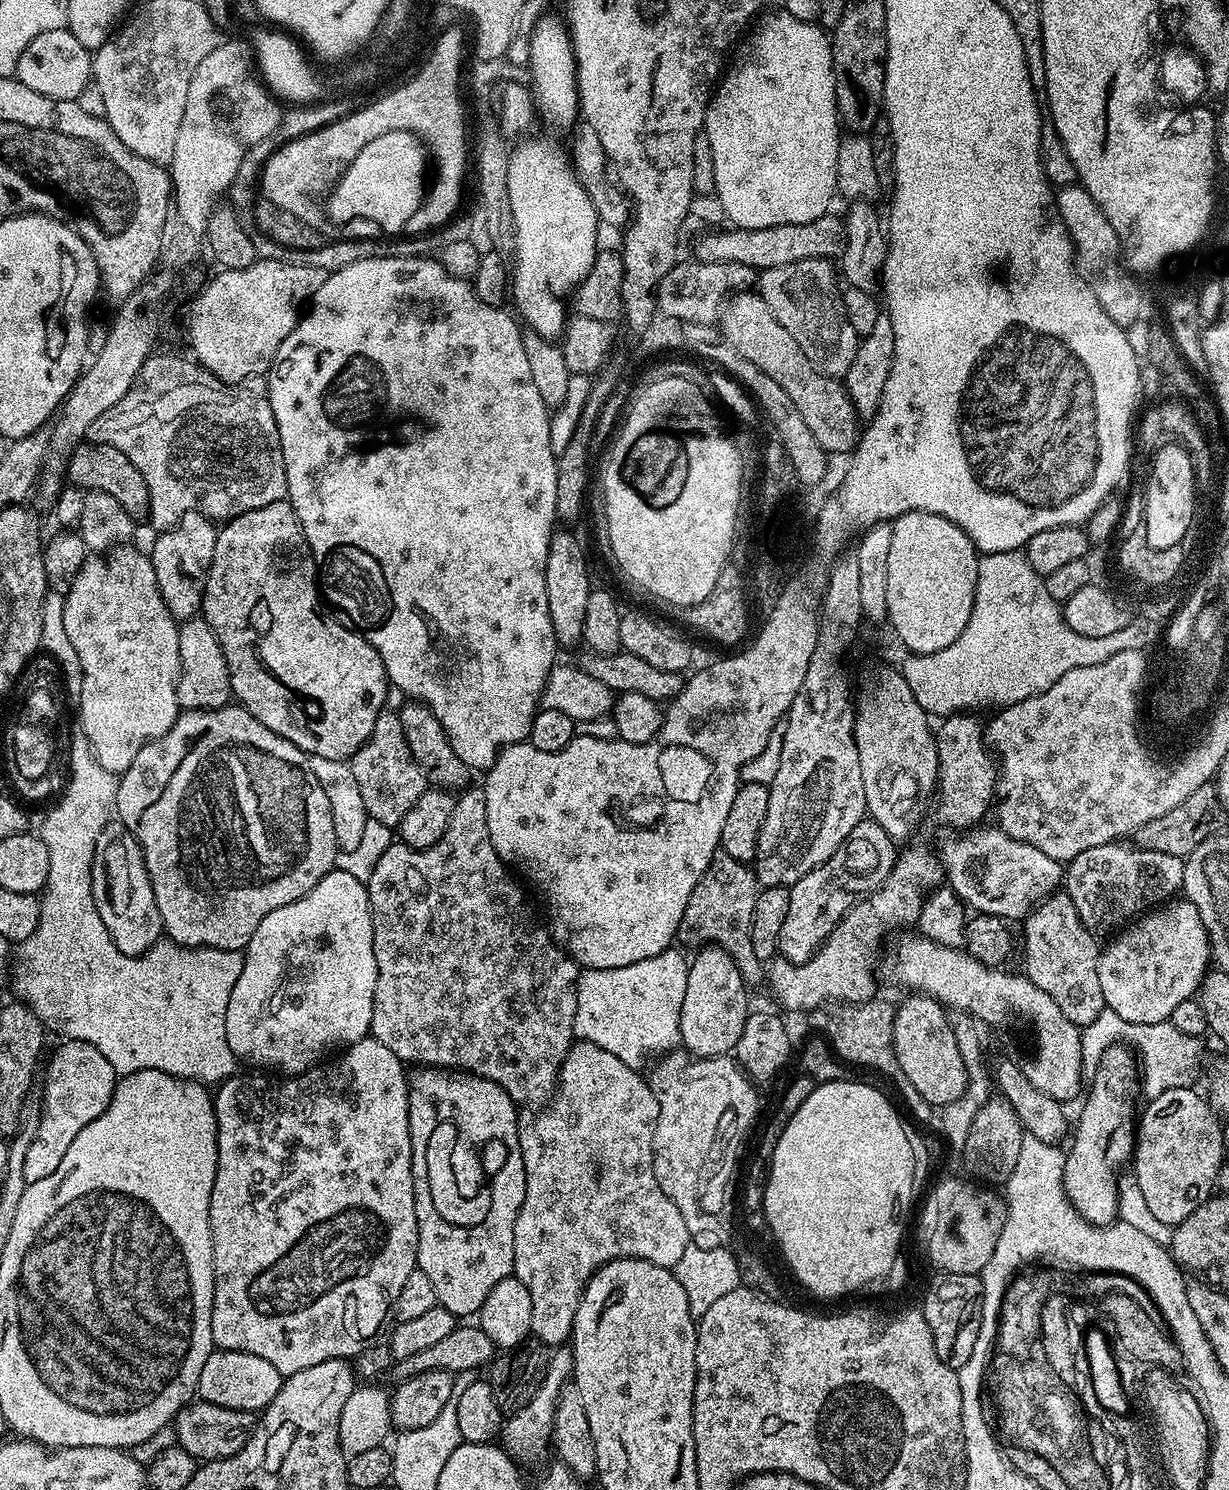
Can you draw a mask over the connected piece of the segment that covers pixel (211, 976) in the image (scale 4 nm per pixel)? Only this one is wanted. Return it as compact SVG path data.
M83 734L72 736L72 749L69 750L69 766L66 783L59 793L56 805L48 812L44 825L38 829L38 835L43 840L46 850L50 850L50 874L46 878L42 889L40 902L40 921L38 930L28 940L19 941L20 961L14 964L14 984L16 980L16 992L21 1001L32 1009L34 1014L49 1029L57 1028L61 1037L77 1040L78 1042L90 1042L94 1050L98 1050L106 1057L106 1062L114 1066L117 1077L129 1076L138 1070L162 1070L171 1076L181 1076L184 1080L195 1080L205 1086L216 1086L228 1079L237 1071L238 1061L230 1050L230 1042L226 1042L226 1006L230 1006L230 990L234 990L234 982L242 974L244 965L243 951L218 950L217 948L184 948L180 944L174 944L167 938L157 940L153 948L143 952L140 956L122 954L118 946L114 944L114 938L110 938L110 930L106 930L106 922L102 922L102 914L98 914L98 906L94 902L92 893L92 863L94 862L94 846L98 842L98 834L107 824L113 823L116 811L116 799L118 798L119 779L113 773L107 772L98 762L98 758L92 752L90 742Z

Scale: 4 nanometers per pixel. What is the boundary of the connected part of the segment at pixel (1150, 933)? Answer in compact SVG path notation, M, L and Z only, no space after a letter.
M1176 898L1151 909L1131 921L1108 946L1101 949L1098 982L1101 983L1105 1007L1114 1010L1123 1021L1135 1025L1157 1025L1169 1021L1179 1003L1191 999L1198 991L1211 963L1211 944L1197 907L1186 898Z

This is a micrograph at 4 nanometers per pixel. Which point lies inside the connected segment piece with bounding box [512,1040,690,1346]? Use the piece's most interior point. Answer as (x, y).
(592, 1196)

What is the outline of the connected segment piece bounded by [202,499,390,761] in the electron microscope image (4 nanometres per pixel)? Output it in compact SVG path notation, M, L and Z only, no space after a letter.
M287 499L270 502L270 506L258 506L258 510L250 510L246 514L238 514L217 531L214 558L210 562L210 570L204 587L202 618L208 623L210 630L214 630L214 634L222 646L222 654L226 658L226 666L230 670L233 697L238 701L239 707L254 714L254 718L258 718L258 722L262 722L262 726L274 730L274 734L286 738L309 756L351 761L354 753L366 742L366 738L370 738L370 734L374 730L374 722L378 722L378 714L385 711L387 704L384 703L388 700L390 685L378 650L374 650L374 646L370 646L370 642L366 642L366 638L349 627L347 623L341 622L339 619L337 619L338 621L327 620L323 610L320 609L320 604L322 605L322 593L318 587L316 559L312 557L312 551L306 542L302 526Z

